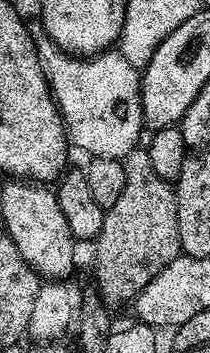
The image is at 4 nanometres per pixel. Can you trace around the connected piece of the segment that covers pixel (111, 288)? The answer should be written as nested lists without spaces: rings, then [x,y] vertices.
[[[135,148],[130,154],[125,155],[123,161],[125,163],[127,184],[123,184],[123,192],[119,195],[119,200],[115,200],[115,204],[111,204],[111,208],[105,211],[103,228],[95,240],[95,247],[97,246],[97,286],[95,286],[95,290],[96,293],[100,294],[101,299],[113,308],[123,305],[124,302],[125,305],[132,303],[133,299],[137,297],[137,293],[143,288],[147,288],[147,284],[151,284],[151,280],[155,280],[155,276],[159,276],[159,272],[163,272],[163,268],[167,268],[167,264],[171,264],[171,260],[175,260],[182,253],[181,241],[179,240],[179,220],[177,219],[177,191],[174,183],[163,180],[163,176],[159,176],[155,172],[148,149]]]

